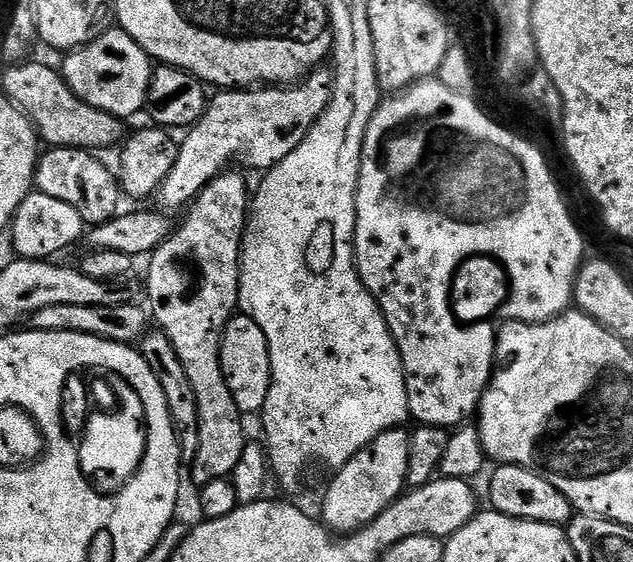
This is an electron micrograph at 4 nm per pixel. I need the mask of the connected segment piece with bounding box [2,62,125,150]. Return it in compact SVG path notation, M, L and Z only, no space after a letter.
M25 62L5 67L3 95L7 96L36 129L39 139L52 148L97 150L119 145L125 135L121 117L98 110L78 98L64 81L63 75L48 64Z

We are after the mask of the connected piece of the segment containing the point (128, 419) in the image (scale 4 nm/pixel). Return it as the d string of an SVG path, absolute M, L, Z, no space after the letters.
M107 369L102 376L112 386L118 400L114 411L93 411L80 436L77 452L80 469L89 478L98 492L115 493L122 489L129 479L129 472L140 468L144 457L145 442L148 440L145 422L145 406L136 390L130 386L120 373Z

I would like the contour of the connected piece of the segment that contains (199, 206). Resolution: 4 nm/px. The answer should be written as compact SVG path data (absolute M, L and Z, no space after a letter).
M225 170L192 201L184 225L151 253L148 304L155 327L174 346L198 402L198 454L190 466L192 480L203 486L231 477L246 445L242 413L226 386L220 343L240 302L240 254L250 215L250 188L233 170Z

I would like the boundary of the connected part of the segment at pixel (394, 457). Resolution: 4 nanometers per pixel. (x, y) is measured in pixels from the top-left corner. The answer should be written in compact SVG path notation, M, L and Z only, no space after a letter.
M398 427L378 434L374 442L370 442L354 458L350 458L350 462L346 462L333 475L336 477L333 478L332 485L329 486L328 493L324 496L324 516L322 515L323 523L333 533L351 534L360 531L370 522L374 522L374 518L378 518L378 514L382 514L382 510L389 508L405 491L408 483L406 470L410 462L410 435L404 431L403 427Z

